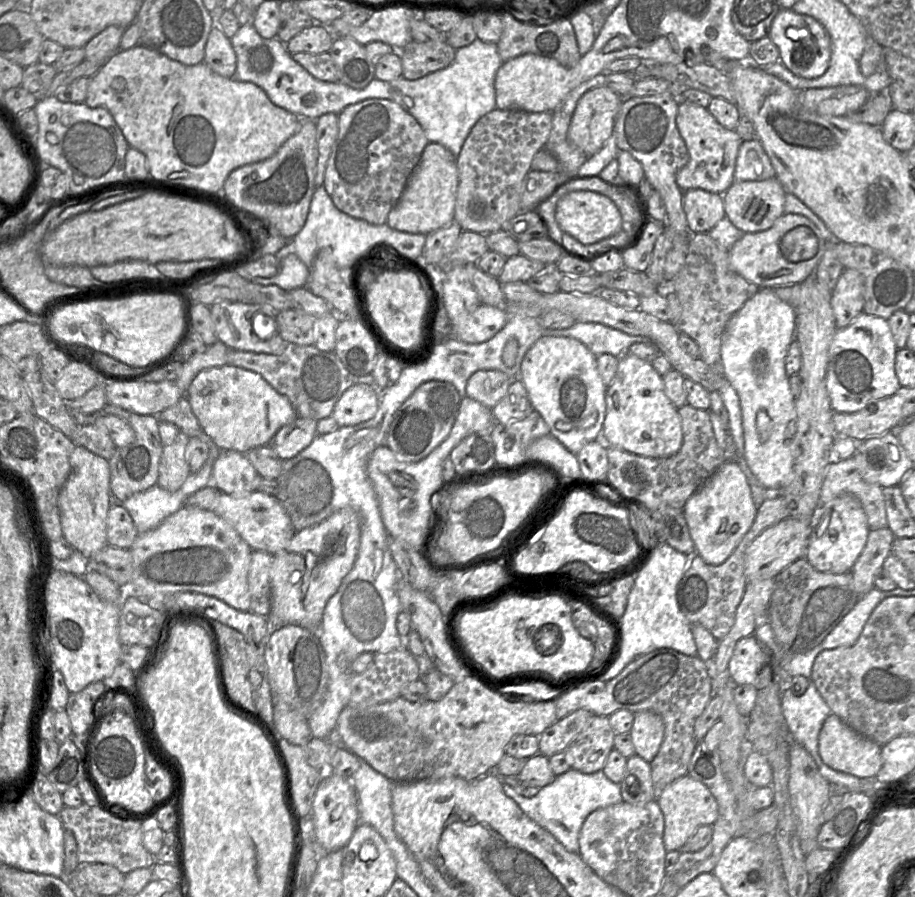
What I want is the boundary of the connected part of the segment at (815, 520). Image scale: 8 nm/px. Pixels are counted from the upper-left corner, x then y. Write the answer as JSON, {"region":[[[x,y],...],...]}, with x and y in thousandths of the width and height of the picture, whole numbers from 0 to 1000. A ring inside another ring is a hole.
{"region":[[[921,551],[895,563],[885,579],[889,592],[880,622],[896,638],[920,640],[931,634],[948,604],[951,589],[940,560],[929,551]]]}

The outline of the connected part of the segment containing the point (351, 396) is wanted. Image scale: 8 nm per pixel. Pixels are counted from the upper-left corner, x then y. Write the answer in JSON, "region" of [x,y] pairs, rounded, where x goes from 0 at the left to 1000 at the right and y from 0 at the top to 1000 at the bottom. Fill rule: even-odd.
{"region":[[[388,428],[372,441],[362,464],[370,476],[391,474],[410,464],[414,446],[415,437],[409,429]]]}

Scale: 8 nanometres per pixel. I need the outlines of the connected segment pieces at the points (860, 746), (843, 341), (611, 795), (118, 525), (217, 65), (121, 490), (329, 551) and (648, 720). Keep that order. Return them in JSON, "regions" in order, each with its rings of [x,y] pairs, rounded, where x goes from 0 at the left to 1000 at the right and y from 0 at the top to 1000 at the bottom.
{"regions":[[[[908,795],[895,818],[895,841],[899,849],[916,861],[939,867],[956,867],[964,855],[964,831],[937,817]]],[[[942,348],[927,363],[914,367],[906,387],[903,434],[913,459],[933,460],[977,439],[983,433],[978,415],[979,387],[970,358]]],[[[623,857],[607,866],[599,875],[590,878],[584,889],[573,889],[555,874],[550,873],[550,882],[585,918],[601,928],[625,951],[633,949],[633,928],[642,910],[651,902],[681,894],[678,874],[667,871],[658,858],[639,863]]],[[[133,563],[121,565],[117,575],[117,605],[141,612],[150,598],[150,590],[140,570]]],[[[239,29],[232,30],[224,51],[223,70],[235,81],[246,87],[255,87],[259,76],[259,65],[250,43]]],[[[118,449],[110,460],[134,467],[148,482],[148,491],[137,498],[127,498],[123,508],[118,513],[120,548],[133,561],[144,552],[172,540],[174,515],[179,501],[174,486],[174,467],[169,463],[153,463]]],[[[376,566],[350,584],[323,593],[310,613],[297,619],[296,680],[292,689],[299,703],[316,696],[337,701],[349,698],[358,669],[368,660],[387,630],[393,595],[391,572]]],[[[711,793],[693,795],[693,804],[687,816],[694,839],[711,849],[720,837],[726,822],[723,800]]]]}

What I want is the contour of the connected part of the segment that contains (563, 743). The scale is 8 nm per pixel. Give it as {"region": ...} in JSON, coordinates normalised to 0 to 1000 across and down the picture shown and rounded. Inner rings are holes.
{"region":[[[632,790],[608,803],[589,819],[589,839],[601,844],[617,837],[622,828],[636,816],[650,797],[640,790]]]}

